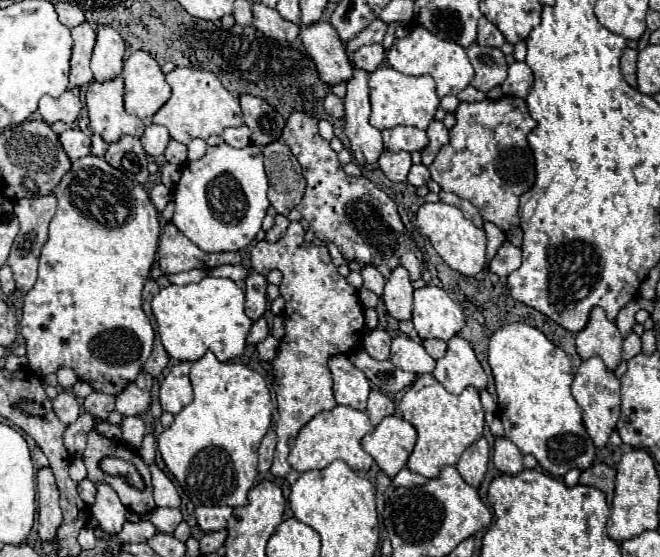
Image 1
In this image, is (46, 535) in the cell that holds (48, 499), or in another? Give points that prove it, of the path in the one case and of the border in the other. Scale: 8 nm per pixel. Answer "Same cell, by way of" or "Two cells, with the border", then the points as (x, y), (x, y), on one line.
Same cell, by way of (45, 517)

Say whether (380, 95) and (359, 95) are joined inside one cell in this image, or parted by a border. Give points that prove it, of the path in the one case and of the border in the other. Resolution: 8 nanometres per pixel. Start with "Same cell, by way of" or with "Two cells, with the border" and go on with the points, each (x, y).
Two cells, with the border (369, 74), (368, 88), (372, 109), (370, 122), (373, 127), (382, 132)

